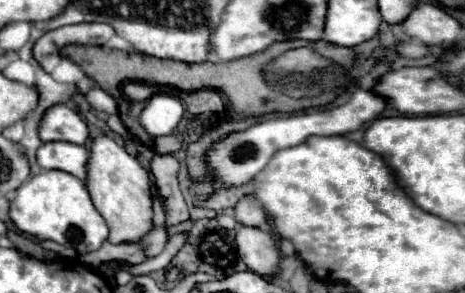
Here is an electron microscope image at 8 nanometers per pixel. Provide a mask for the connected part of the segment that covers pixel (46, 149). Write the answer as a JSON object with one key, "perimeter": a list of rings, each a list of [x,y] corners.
{"perimeter":[[[67,141],[43,143],[37,149],[37,165],[41,169],[67,171],[83,181],[85,165],[87,165],[87,147]]]}

